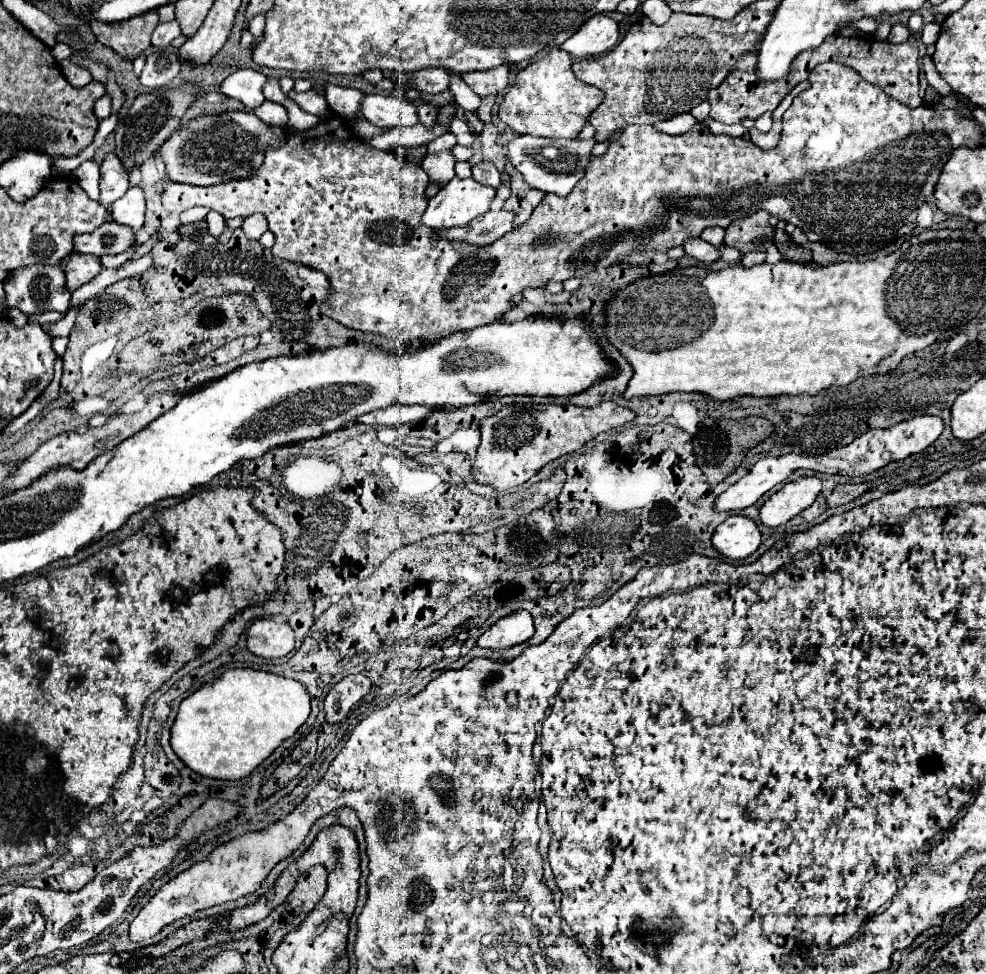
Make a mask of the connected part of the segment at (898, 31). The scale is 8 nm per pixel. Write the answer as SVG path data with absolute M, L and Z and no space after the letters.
M894 24L892 30L890 30L890 36L888 36L888 42L892 44L900 44L900 42L906 42L910 36L910 30L904 26L904 24Z

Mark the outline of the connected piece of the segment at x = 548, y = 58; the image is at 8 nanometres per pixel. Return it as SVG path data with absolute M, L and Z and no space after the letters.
M552 50L544 58L532 62L516 74L514 86L504 96L498 116L516 134L544 136L544 138L576 138L584 128L590 112L604 100L604 92L582 84L572 76L572 58L564 50Z

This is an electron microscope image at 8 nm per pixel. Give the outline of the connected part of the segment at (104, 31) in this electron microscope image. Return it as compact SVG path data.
M154 10L120 24L100 24L100 22L96 24L94 20L94 36L100 44L112 48L124 60L132 60L134 56L142 54L152 46L150 36L156 24L158 24L158 14Z

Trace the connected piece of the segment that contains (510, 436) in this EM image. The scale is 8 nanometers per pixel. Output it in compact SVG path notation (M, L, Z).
M606 400L594 408L580 408L574 404L510 404L498 414L480 422L482 442L472 464L472 476L478 484L490 484L506 490L530 480L548 462L572 454L600 432L632 422L636 414L628 408Z

